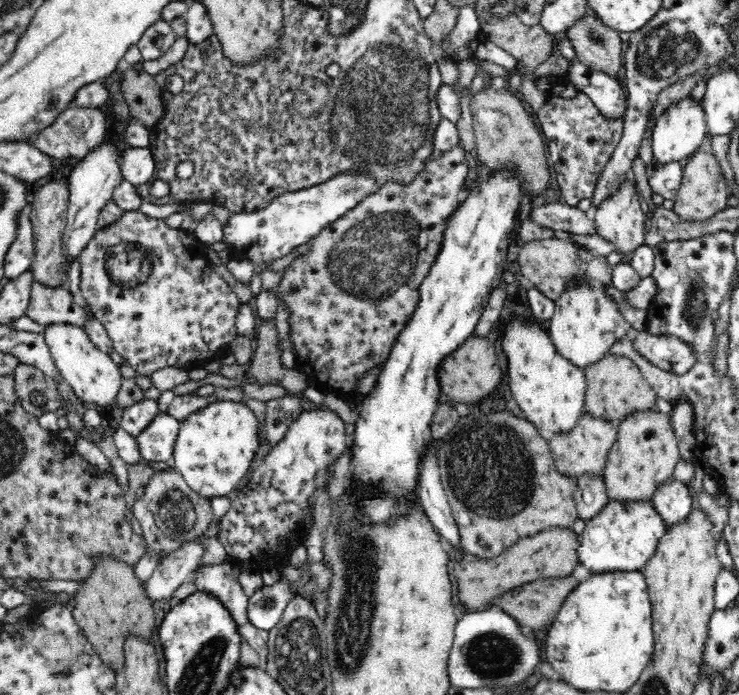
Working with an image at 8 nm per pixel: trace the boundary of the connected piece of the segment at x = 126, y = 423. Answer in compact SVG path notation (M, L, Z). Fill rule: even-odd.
M141 399L130 406L123 408L119 426L128 434L136 436L146 428L156 415L160 413L159 403L156 399Z

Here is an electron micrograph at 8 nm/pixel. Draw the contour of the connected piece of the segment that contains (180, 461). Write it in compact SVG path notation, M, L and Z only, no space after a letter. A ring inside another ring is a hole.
M230 400L209 402L190 412L181 421L173 444L173 468L192 489L191 493L207 499L215 496L233 497L256 455L257 422L246 405Z

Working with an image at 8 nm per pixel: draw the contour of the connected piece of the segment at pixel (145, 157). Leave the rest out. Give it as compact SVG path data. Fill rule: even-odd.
M149 147L122 148L119 170L124 180L138 186L153 180L155 162Z

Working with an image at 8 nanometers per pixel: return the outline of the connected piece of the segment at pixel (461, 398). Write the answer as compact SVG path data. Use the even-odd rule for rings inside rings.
M477 334L466 337L465 341L457 346L456 350L449 352L435 369L441 392L452 401L464 402L471 407L487 397L495 388L500 388L499 384L502 380L493 343Z

